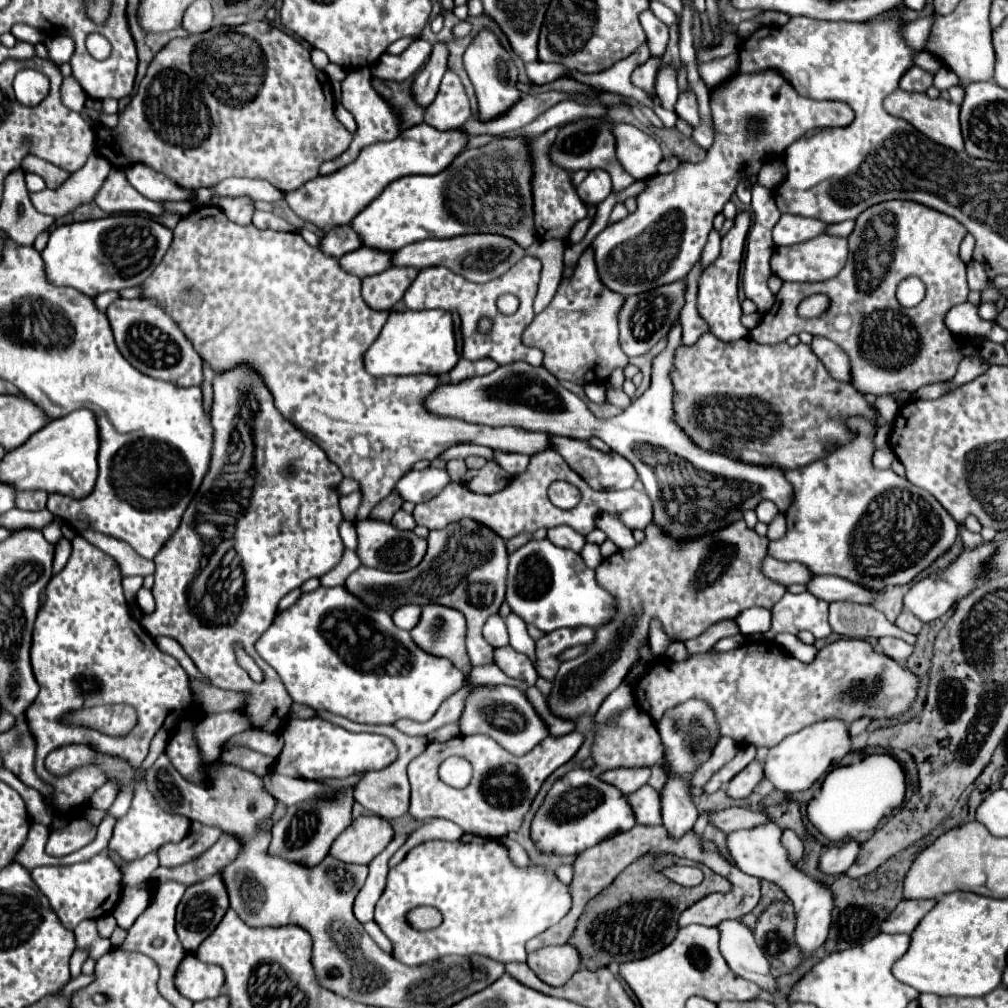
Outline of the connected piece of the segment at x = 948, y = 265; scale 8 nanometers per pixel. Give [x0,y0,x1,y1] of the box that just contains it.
[751,201,967,395]

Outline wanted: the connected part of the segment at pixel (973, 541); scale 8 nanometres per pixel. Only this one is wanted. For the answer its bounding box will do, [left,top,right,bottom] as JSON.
[959,525,983,547]

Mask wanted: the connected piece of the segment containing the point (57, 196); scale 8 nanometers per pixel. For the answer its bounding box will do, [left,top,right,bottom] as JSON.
[31,153,111,217]

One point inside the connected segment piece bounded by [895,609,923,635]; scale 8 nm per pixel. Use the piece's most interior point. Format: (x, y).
(906, 620)

